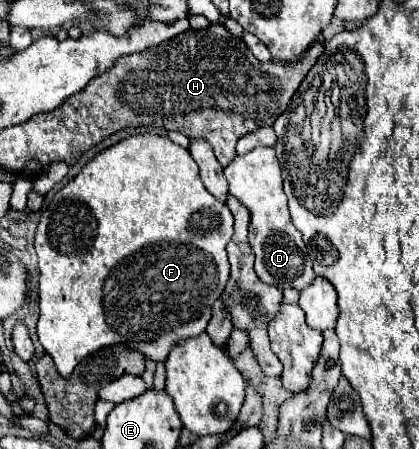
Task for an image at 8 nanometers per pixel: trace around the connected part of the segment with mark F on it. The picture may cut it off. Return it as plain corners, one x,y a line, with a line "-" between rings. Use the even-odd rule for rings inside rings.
134,134
118,144
110,146
108,150
96,154
78,174
72,178
60,192
54,194
52,202
46,206
46,210
40,216
40,224
36,228
36,254
38,254
38,268
40,268
40,318
38,318
38,338
44,346
46,354
54,358
54,364
58,372
66,378
74,370
74,366
94,350
100,350
102,346
112,344
124,344
132,350
144,354
152,362
164,362
168,358
170,348
184,338
198,336
206,330
206,324
212,316
212,304
222,294
228,276
230,266
226,258
226,244
232,238
232,224
234,218
230,214
230,208
224,202
218,202
202,184
198,166
192,160
190,152
182,146
174,144
168,136
156,136
156,134

